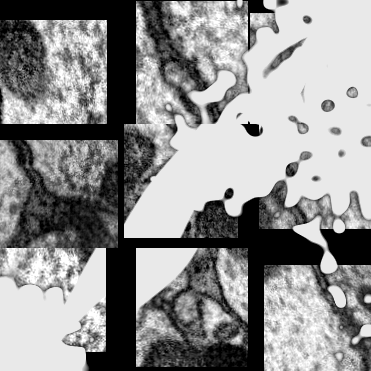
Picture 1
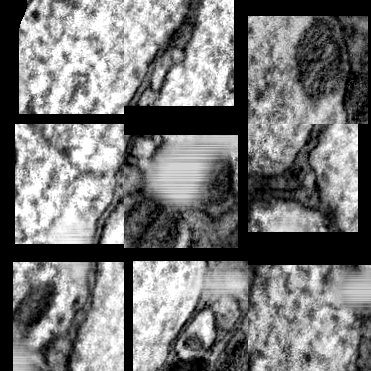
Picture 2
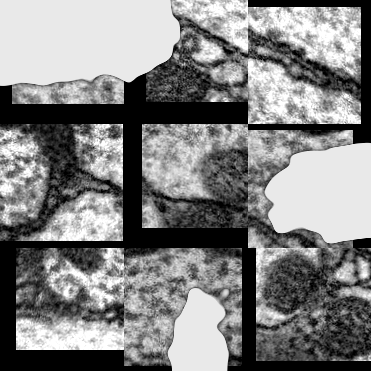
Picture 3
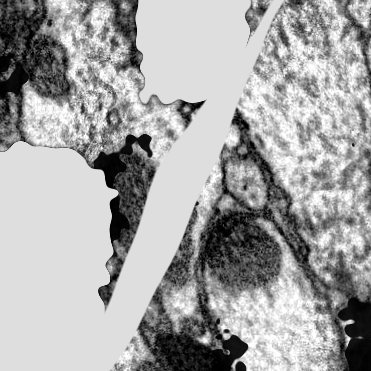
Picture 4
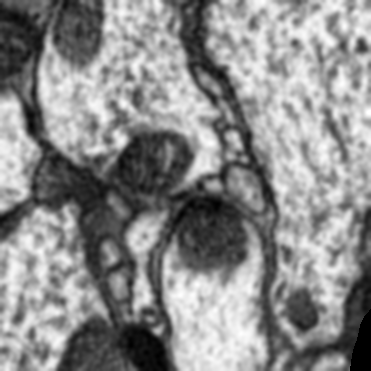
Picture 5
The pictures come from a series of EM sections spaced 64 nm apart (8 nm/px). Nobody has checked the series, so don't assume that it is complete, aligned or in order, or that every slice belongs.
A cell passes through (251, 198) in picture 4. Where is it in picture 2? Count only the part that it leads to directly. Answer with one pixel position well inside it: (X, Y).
(126, 178)

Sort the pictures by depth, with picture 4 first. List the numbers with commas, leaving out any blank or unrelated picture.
4, 5, 1, 2, 3

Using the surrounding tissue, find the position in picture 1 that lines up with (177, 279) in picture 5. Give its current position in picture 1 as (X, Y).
(237, 281)

